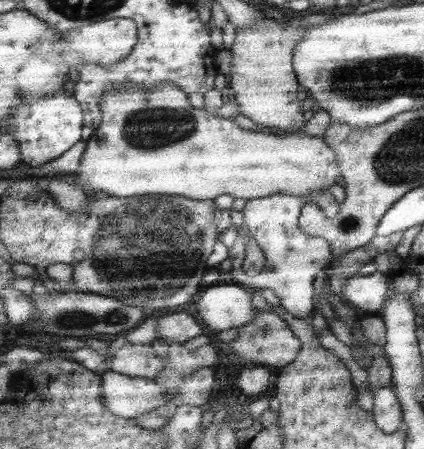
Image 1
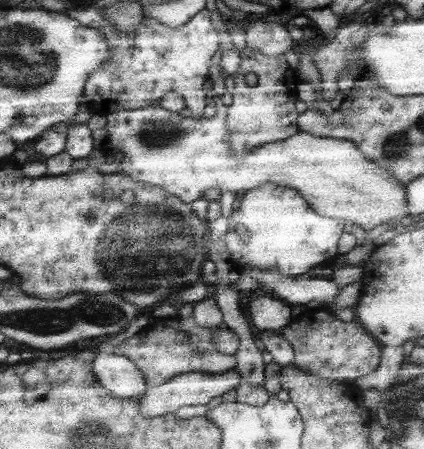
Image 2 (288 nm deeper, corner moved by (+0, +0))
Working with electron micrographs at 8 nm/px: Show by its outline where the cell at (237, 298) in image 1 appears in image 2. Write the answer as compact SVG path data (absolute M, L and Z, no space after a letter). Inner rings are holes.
M275 296L255 298L249 304L247 312L251 312L251 324L253 324L255 332L279 334L279 330L291 322L289 304L283 300L277 300Z

